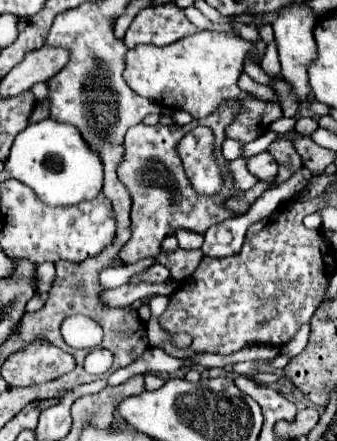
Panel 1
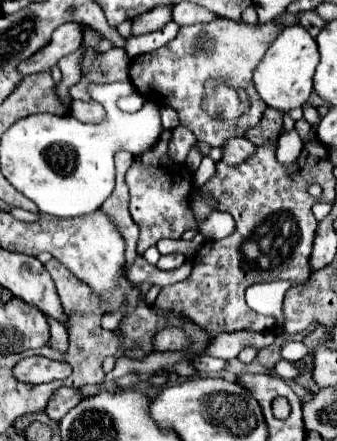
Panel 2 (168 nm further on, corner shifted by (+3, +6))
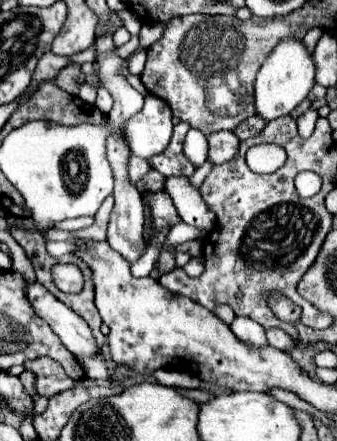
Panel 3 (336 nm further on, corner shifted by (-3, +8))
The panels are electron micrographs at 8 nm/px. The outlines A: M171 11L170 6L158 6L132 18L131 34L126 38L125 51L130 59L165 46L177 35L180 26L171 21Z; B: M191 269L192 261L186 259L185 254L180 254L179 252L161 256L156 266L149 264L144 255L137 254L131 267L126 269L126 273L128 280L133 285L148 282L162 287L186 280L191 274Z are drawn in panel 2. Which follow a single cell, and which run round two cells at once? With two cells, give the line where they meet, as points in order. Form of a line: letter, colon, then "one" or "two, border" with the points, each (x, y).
A: two, border (170, 21), (159, 29), (130, 37)
B: two, border (186, 261), (173, 269), (167, 270), (160, 269), (156, 264)

